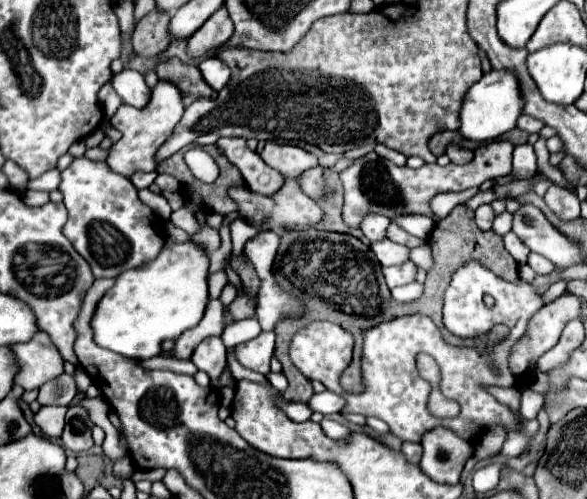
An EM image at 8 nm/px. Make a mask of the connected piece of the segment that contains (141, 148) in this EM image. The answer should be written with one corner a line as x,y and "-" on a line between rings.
158,81
152,89
152,99
148,101
146,107
118,109
116,115
110,119
110,125
116,127
122,133
122,137
120,137
120,141
116,141
112,145
108,159
106,159
108,165
126,177
130,177
134,171
156,171
156,167
158,167
156,151
172,135
174,127
180,123
180,119
184,115
182,99
184,99
184,95
174,83

